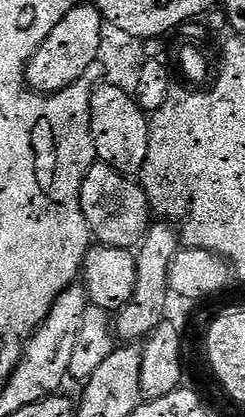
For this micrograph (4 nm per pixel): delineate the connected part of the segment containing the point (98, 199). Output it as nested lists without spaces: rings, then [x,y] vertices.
[[[99,163],[92,165],[86,179],[82,179],[82,215],[86,215],[89,234],[99,244],[135,250],[148,234],[154,221],[152,205],[148,201],[147,188],[136,181],[139,180]]]

